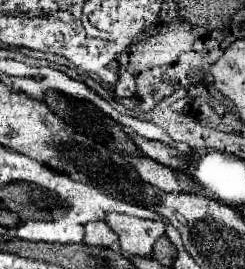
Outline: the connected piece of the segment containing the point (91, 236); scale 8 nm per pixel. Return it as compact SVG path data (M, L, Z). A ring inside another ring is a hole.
M94 221L86 225L86 235L84 243L86 245L98 245L98 247L112 247L116 243L116 233L104 223L104 221Z

